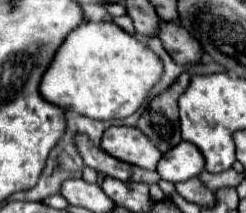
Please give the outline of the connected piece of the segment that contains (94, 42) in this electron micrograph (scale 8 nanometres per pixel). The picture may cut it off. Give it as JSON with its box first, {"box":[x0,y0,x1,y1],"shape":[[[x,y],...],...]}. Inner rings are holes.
{"box":[40,23,164,121],"shape":[[[82,23],[76,27],[62,47],[58,49],[54,63],[46,71],[40,93],[46,101],[60,105],[66,111],[78,111],[80,115],[86,115],[90,119],[110,121],[110,119],[126,119],[132,113],[140,109],[140,105],[150,95],[150,89],[162,79],[164,65],[162,59],[140,39],[138,35],[130,35],[124,29],[120,29],[116,23]]]}

